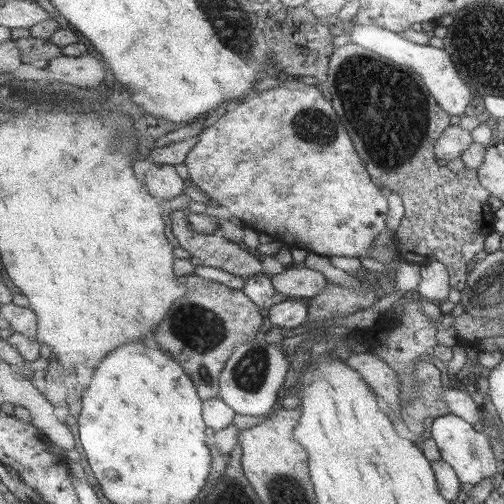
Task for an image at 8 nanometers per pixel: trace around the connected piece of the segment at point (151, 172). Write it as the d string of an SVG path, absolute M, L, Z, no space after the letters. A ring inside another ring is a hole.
M153 164L145 172L146 186L153 197L159 200L172 200L182 196L185 186L190 184L179 176L175 166L171 164Z

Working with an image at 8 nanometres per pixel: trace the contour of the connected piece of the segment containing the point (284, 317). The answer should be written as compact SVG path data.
M288 298L266 311L271 324L276 324L286 333L300 331L308 317L308 302Z

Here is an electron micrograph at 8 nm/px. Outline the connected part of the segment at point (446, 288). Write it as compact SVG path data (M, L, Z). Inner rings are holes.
M442 262L423 265L420 273L422 279L417 292L422 298L437 303L448 300L453 288L448 268Z

